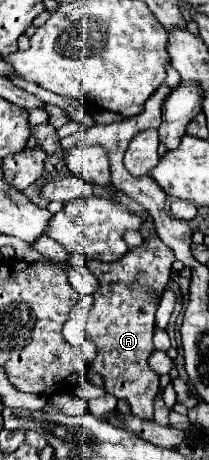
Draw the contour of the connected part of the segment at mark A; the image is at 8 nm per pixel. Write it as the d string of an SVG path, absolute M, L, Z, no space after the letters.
M155 234L145 238L141 246L129 248L129 252L115 262L87 260L89 270L99 280L87 320L87 336L97 344L93 370L103 376L105 390L115 398L125 398L131 404L131 412L143 420L153 420L153 400L159 390L159 374L147 364L149 354L155 350L151 342L157 310L155 296L159 296L169 282L173 260L173 250Z

